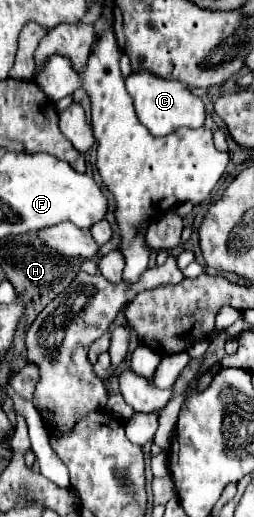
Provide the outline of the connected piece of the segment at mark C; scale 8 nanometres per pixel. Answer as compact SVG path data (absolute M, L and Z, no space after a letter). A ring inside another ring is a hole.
M133 71L127 79L127 91L135 101L135 109L137 109L137 117L139 121L157 137L169 135L173 131L177 131L179 127L201 127L205 121L205 105L203 101L193 95L183 83L179 81L169 81L163 79L155 73L149 71Z

